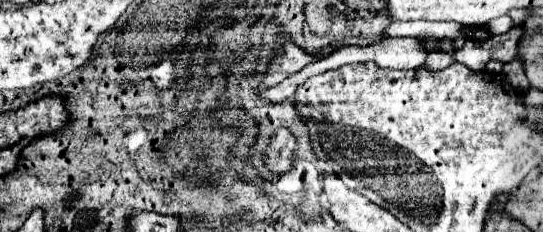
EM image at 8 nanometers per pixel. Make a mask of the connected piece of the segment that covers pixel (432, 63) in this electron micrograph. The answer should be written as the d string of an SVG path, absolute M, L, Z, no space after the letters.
M431 52L425 60L427 68L447 68L451 64L455 64L455 56L447 52Z

